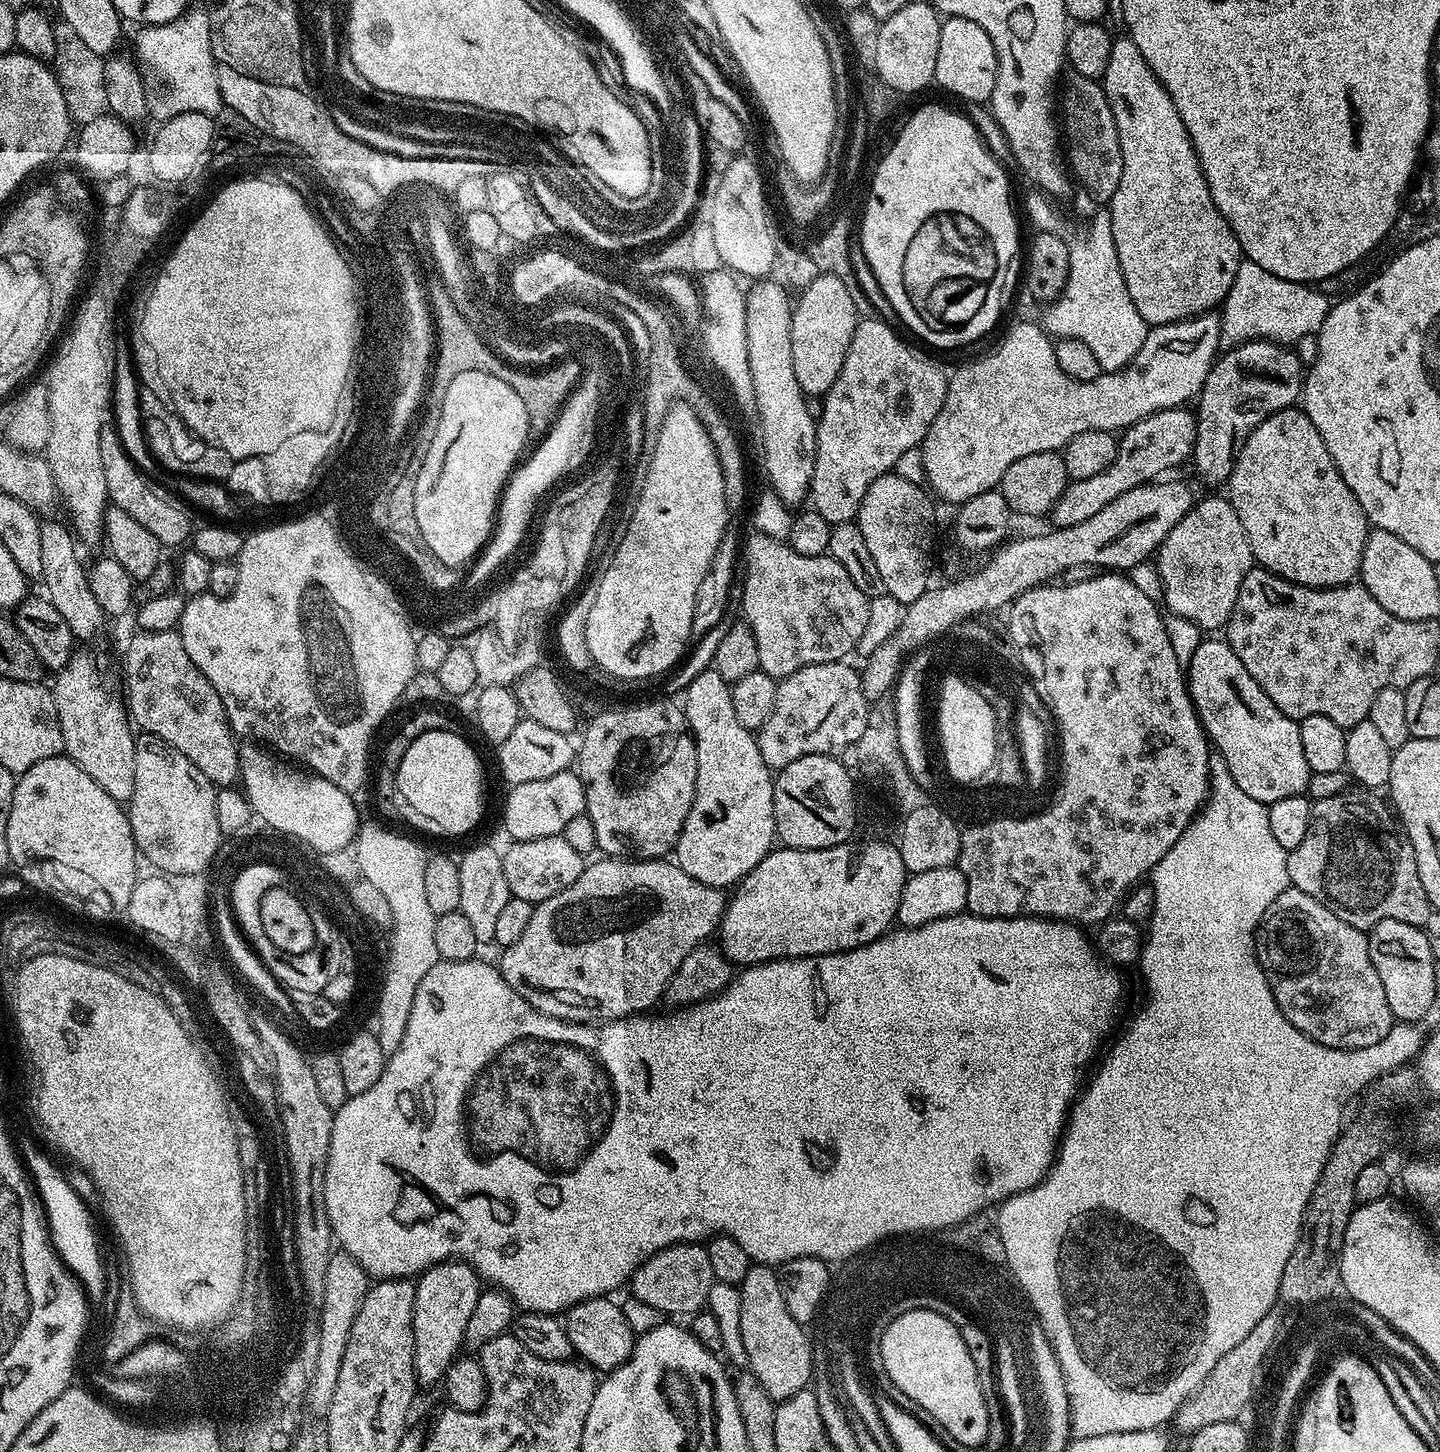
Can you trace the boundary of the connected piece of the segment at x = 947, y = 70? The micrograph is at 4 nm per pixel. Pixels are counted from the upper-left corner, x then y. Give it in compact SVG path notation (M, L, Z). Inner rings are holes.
M947 17L940 26L935 87L945 88L960 100L980 104L983 100L984 103L991 101L998 77L998 54L994 42L990 42L990 34L986 34L978 22L970 22L970 18Z

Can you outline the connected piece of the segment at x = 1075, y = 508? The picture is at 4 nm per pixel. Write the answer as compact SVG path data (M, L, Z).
M1184 406L1167 408L1123 429L1116 445L1114 462L1110 462L1110 466L1102 470L1102 474L1094 474L1094 478L1072 480L1051 510L1051 523L1057 528L1078 526L1078 522L1086 522L1086 518L1094 518L1098 510L1110 506L1114 498L1122 498L1126 490L1134 490L1155 481L1165 475L1163 472L1167 468L1176 468L1183 460L1185 463L1191 457L1196 441L1196 413L1192 410L1187 412L1188 410Z

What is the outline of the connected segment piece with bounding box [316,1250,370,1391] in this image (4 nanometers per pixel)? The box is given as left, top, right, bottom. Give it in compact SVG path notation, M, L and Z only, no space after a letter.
M343 1250L333 1251L328 1259L328 1265L326 1266L326 1278L325 1278L325 1294L322 1298L321 1316L320 1316L320 1330L323 1336L319 1338L319 1351L316 1375L322 1378L322 1381L327 1389L334 1391L338 1387L338 1374L342 1371L342 1354L346 1354L346 1342L350 1342L350 1330L352 1329L352 1323L354 1318L358 1314L360 1309L360 1303L364 1301L364 1295L368 1292L370 1287L370 1277L367 1272L362 1270L362 1266L359 1262L349 1256L347 1252Z

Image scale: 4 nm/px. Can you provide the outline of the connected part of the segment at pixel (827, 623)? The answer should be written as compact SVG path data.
M752 534L748 541L743 541L742 564L743 560L744 593L740 596L740 604L744 607L742 620L754 634L759 671L770 674L779 682L806 666L843 661L856 652L866 630L866 618L870 618L870 597L854 586L854 578L846 574L846 566L842 566L842 562L827 554L798 554L787 542L759 534Z

